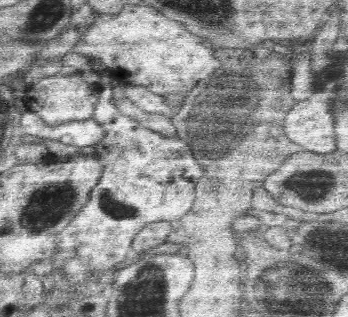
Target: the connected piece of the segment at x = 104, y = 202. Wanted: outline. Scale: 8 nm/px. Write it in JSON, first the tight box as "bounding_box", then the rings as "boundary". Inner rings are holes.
{"bounding_box":[55,87,204,301],"boundary":[[[112,87],[101,91],[93,117],[104,125],[105,131],[102,141],[94,145],[94,155],[103,165],[102,175],[91,189],[84,207],[55,239],[58,250],[78,253],[66,259],[57,270],[74,281],[74,288],[80,285],[76,289],[76,297],[70,301],[98,295],[103,293],[108,283],[112,285],[114,265],[132,254],[130,247],[134,237],[150,223],[171,223],[188,213],[196,199],[196,184],[204,175],[204,169],[182,139],[140,127],[138,121],[124,117],[112,105]],[[104,273],[108,277],[104,277]]]}

